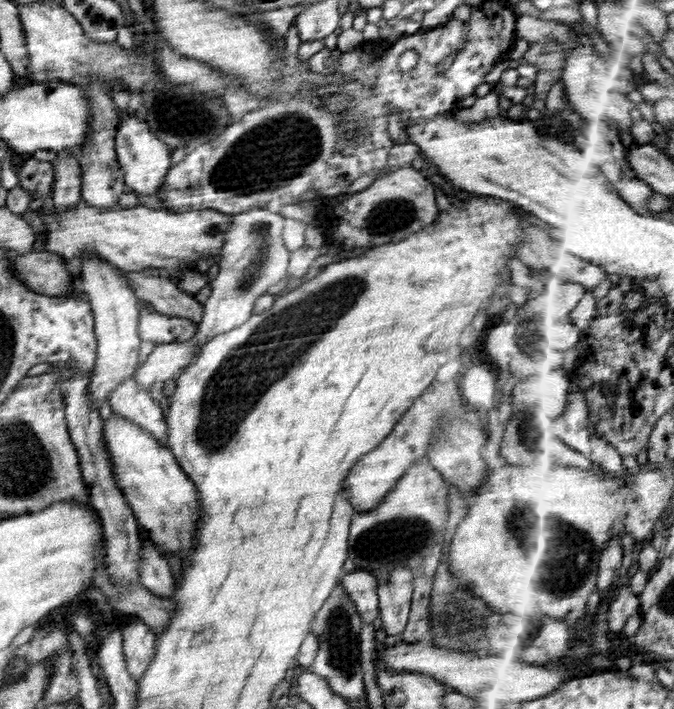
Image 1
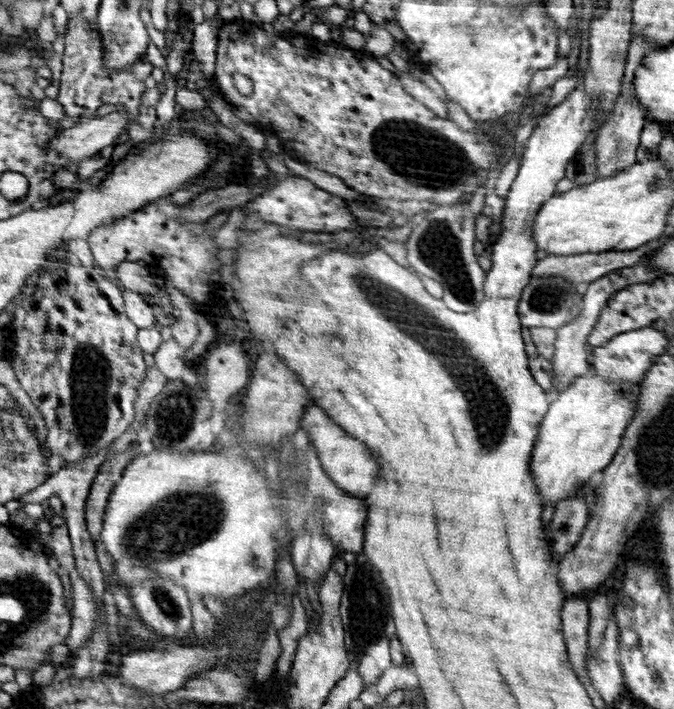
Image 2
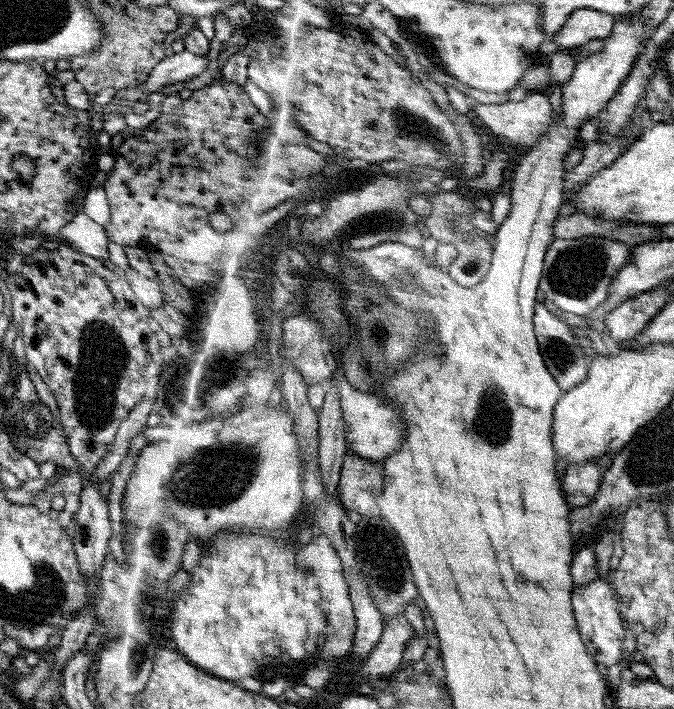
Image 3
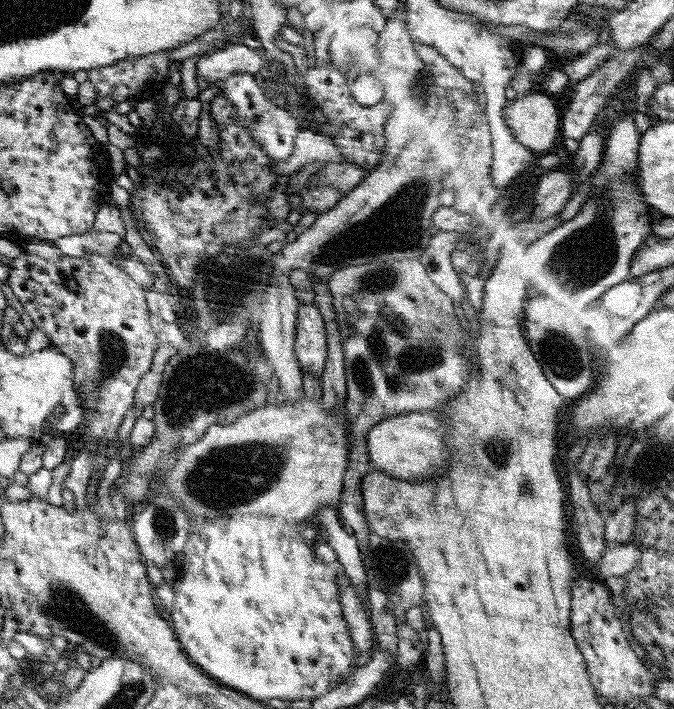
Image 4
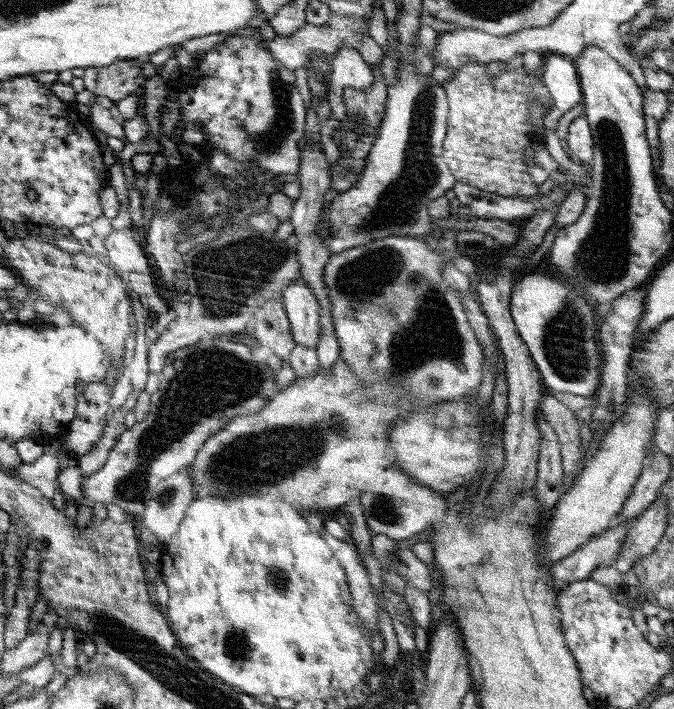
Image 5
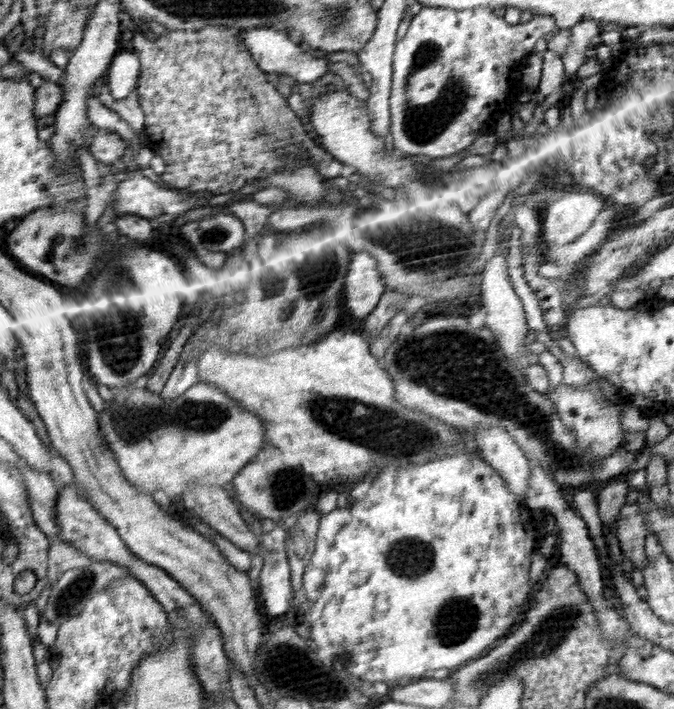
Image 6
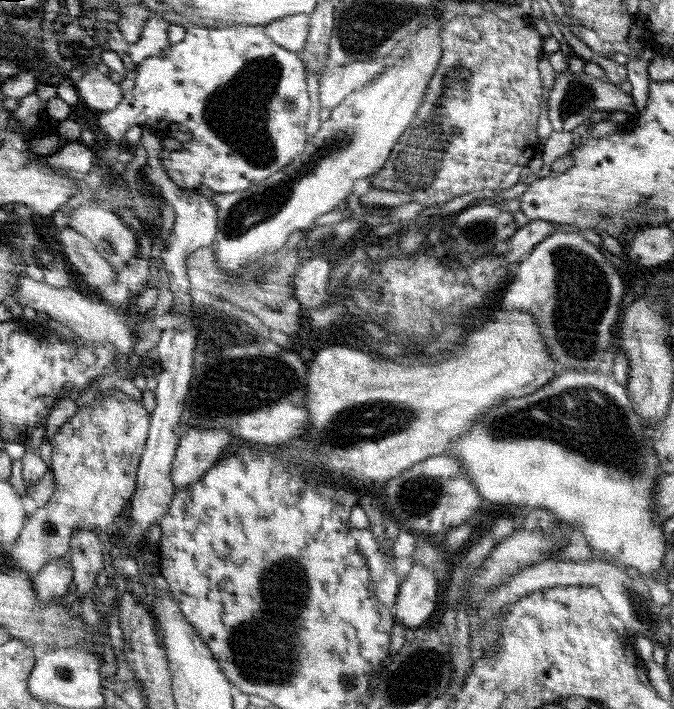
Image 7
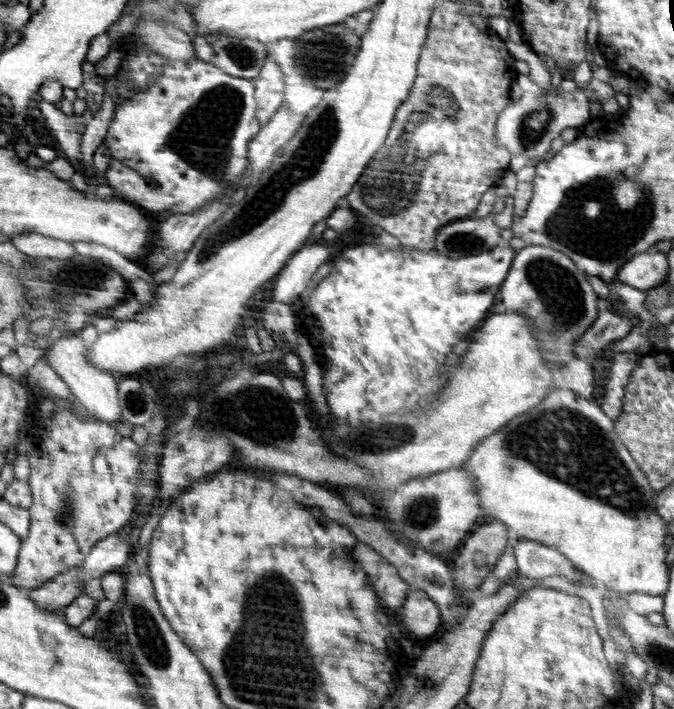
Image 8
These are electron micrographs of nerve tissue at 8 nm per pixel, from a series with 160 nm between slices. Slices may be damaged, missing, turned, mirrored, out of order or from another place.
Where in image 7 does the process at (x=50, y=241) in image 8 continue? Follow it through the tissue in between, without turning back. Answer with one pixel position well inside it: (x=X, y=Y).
(x=114, y=240)

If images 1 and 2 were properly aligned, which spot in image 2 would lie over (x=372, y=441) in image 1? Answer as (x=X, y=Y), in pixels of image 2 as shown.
(x=333, y=427)

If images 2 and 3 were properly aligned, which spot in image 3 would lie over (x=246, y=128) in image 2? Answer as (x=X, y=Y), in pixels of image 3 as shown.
(x=257, y=111)

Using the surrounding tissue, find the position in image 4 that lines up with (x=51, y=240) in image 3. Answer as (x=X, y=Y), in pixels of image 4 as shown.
(x=58, y=246)

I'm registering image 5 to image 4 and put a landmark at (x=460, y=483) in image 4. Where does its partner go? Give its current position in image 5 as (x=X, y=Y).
(x=454, y=484)

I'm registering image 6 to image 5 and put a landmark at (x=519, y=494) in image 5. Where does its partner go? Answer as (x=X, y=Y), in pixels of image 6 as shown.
(x=179, y=482)

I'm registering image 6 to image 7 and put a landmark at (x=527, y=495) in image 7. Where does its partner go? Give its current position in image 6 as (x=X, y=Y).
(x=174, y=491)

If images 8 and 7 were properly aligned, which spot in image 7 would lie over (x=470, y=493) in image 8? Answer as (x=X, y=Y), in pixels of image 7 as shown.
(x=491, y=472)

